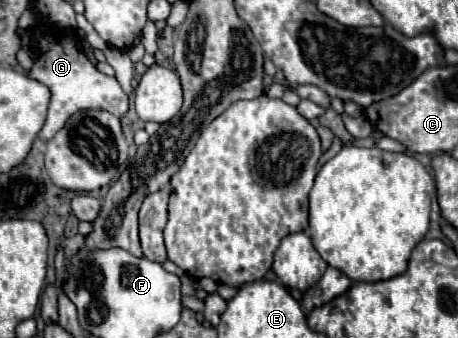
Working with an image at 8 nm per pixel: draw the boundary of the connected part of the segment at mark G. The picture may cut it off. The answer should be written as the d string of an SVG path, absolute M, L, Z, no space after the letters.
M59 31L57 35L45 35L39 41L43 55L37 59L29 77L41 81L51 89L51 103L45 127L39 133L39 139L49 141L65 123L67 119L83 109L105 109L115 117L123 117L127 113L127 93L121 89L117 79L103 75L87 57L79 51L75 43L75 35Z

